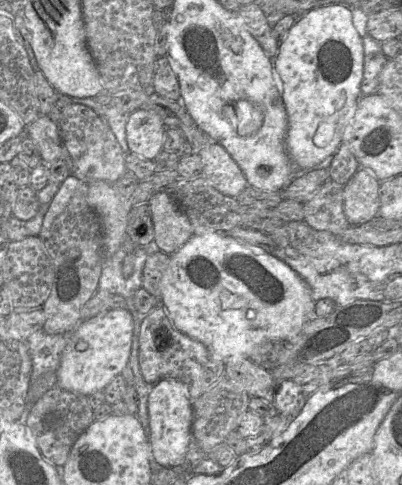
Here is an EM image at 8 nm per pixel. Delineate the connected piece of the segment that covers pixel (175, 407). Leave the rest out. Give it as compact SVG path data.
M164 378L151 386L148 397L148 440L153 458L164 467L182 463L192 445L192 401L186 386L177 379Z

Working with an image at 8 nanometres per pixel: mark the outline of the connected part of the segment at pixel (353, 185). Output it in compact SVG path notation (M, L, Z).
M359 168L343 185L344 213L351 225L379 215L380 181L369 170Z

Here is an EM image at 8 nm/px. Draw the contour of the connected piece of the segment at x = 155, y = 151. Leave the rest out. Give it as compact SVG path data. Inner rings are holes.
M139 108L129 115L126 125L130 151L144 159L154 160L163 150L166 126L155 111Z

